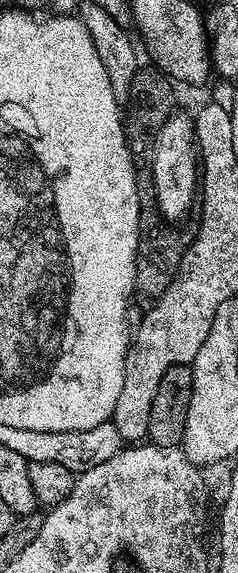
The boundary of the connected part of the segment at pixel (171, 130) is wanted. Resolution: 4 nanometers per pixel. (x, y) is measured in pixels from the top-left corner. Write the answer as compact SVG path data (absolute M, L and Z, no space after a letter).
M180 110L173 111L168 121L158 130L154 154L150 165L152 188L156 191L156 204L168 220L180 220L192 208L192 199L198 196L198 149L196 147L196 121Z

